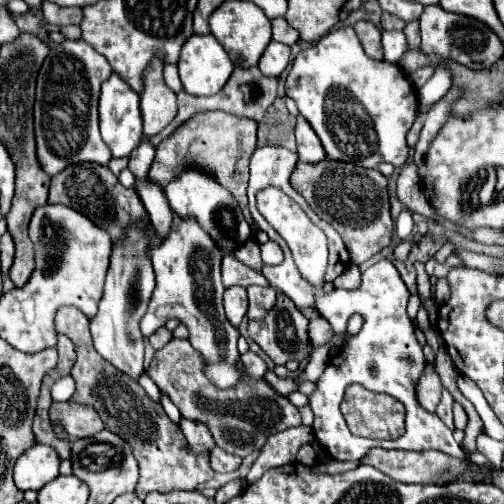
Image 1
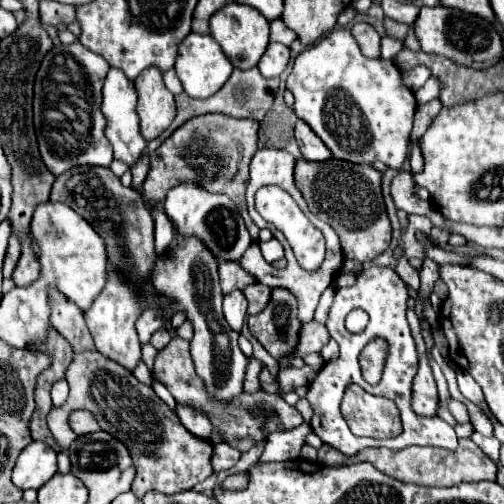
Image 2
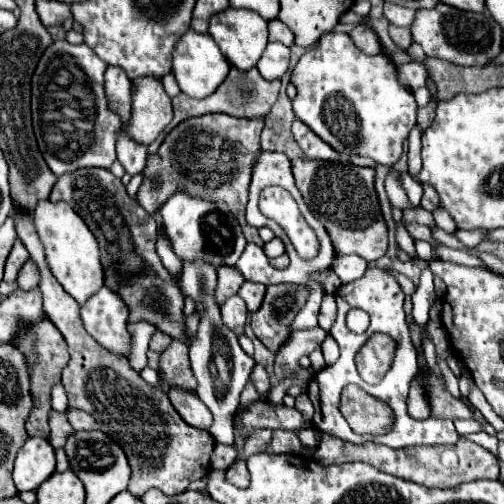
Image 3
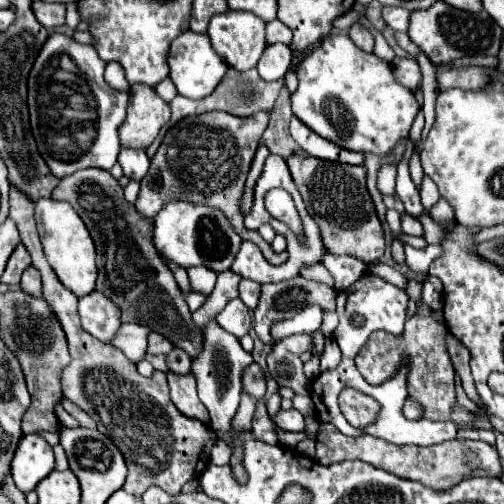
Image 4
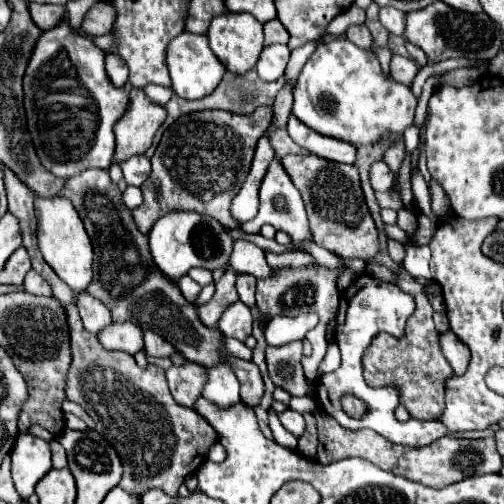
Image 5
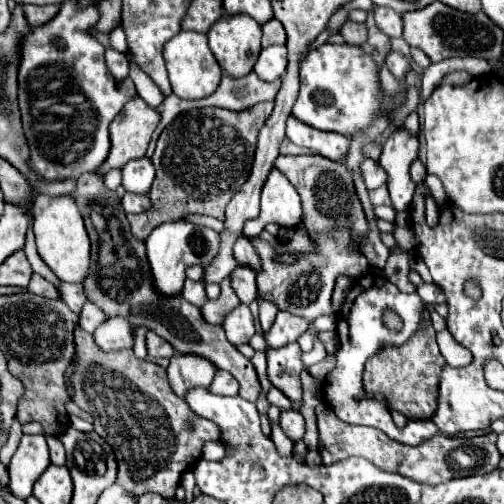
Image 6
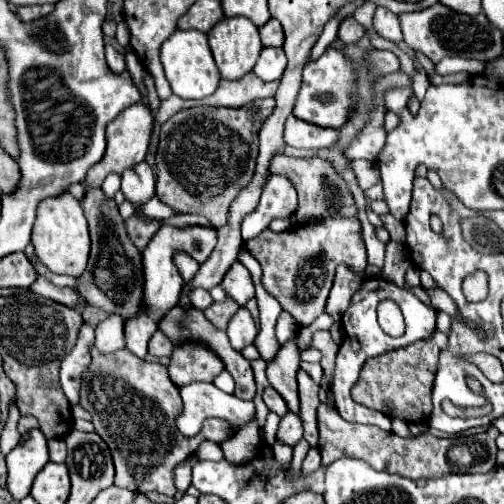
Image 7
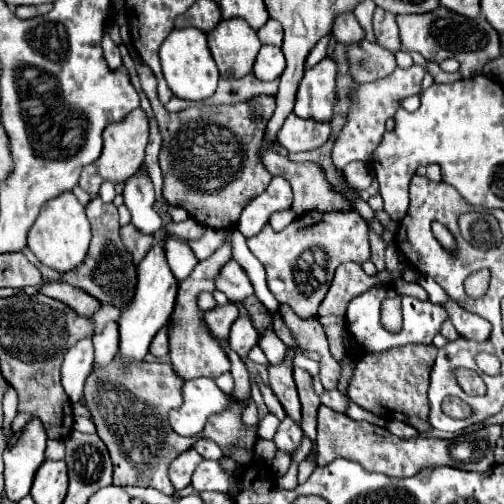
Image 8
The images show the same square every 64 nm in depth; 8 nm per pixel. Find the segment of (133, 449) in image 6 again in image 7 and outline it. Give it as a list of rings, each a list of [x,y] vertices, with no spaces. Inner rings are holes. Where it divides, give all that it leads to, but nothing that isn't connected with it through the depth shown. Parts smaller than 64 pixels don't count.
[[[92,346],[90,354],[92,362],[82,372],[78,404],[90,412],[96,432],[112,450],[116,466],[114,484],[132,492],[160,492],[164,496],[174,496],[176,464],[196,454],[204,440],[218,444],[228,440],[232,430],[224,420],[210,418],[202,424],[202,430],[196,436],[186,438],[176,426],[176,416],[182,412],[182,398],[172,384],[166,366],[140,360],[126,348],[106,356]]]

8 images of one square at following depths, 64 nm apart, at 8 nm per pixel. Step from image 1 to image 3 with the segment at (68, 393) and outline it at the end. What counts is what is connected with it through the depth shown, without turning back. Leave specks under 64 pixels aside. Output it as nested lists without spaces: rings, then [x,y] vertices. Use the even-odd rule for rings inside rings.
[[[61,382],[56,383],[51,391],[51,406],[58,412],[64,412],[68,408],[68,400],[66,400],[66,392]]]

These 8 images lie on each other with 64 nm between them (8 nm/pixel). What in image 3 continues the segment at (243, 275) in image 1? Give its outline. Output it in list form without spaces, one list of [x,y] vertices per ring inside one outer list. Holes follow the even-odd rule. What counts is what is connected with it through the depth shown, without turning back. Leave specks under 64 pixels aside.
[[[220,266],[216,300],[220,300],[220,304],[222,304],[228,296],[234,296],[242,284],[244,284],[244,276],[240,276],[240,272],[234,266]]]

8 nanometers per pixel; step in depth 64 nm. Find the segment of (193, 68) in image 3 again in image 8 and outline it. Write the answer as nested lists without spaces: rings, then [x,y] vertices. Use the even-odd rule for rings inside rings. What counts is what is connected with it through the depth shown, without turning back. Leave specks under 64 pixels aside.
[[[182,28],[172,30],[170,36],[160,46],[160,62],[164,70],[164,78],[174,92],[174,96],[184,100],[204,100],[214,94],[218,84],[218,68],[208,50],[206,34],[198,28]]]

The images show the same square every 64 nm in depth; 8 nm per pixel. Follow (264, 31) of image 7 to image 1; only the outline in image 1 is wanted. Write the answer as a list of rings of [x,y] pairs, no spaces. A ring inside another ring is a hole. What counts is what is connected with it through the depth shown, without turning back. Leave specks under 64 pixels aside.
[[[274,18],[272,20],[272,40],[292,46],[294,42],[298,42],[298,30],[294,30],[284,18]]]

